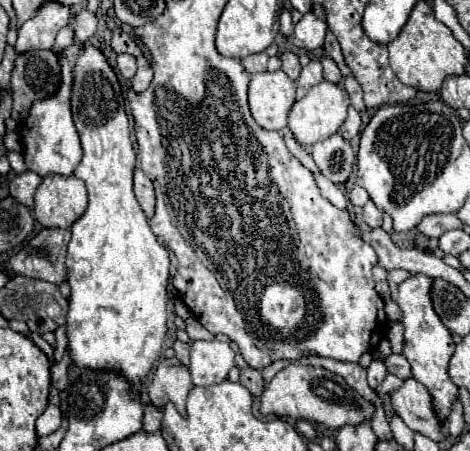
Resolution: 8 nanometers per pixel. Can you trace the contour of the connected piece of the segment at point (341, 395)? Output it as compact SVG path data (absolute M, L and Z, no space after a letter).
M289 364L267 384L261 394L261 414L275 414L291 420L309 420L323 424L327 428L341 428L345 424L359 426L365 420L371 420L375 414L375 404L361 398L339 374L333 374L319 366Z

